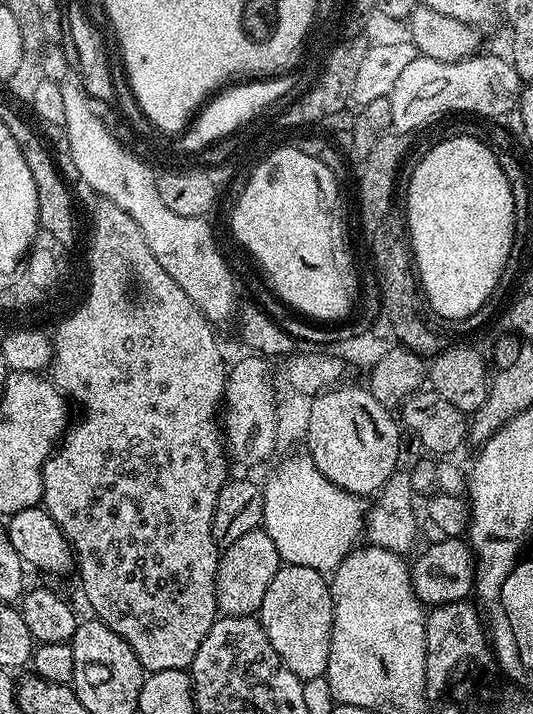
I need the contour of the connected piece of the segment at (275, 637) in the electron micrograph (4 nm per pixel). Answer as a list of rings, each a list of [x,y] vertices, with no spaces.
[[[284,564],[270,578],[266,595],[258,613],[262,630],[270,638],[270,646],[278,650],[278,658],[298,679],[308,681],[325,675],[330,658],[332,633],[332,590],[325,573],[310,566]]]

